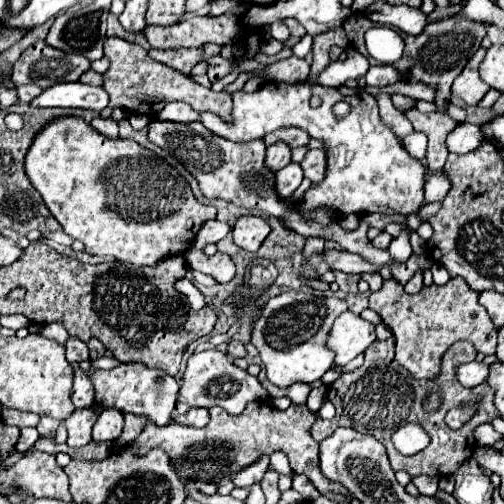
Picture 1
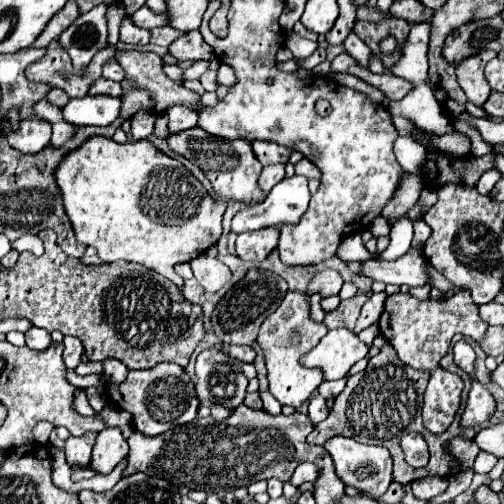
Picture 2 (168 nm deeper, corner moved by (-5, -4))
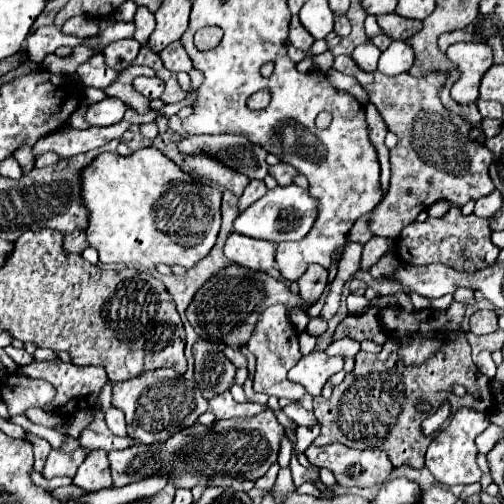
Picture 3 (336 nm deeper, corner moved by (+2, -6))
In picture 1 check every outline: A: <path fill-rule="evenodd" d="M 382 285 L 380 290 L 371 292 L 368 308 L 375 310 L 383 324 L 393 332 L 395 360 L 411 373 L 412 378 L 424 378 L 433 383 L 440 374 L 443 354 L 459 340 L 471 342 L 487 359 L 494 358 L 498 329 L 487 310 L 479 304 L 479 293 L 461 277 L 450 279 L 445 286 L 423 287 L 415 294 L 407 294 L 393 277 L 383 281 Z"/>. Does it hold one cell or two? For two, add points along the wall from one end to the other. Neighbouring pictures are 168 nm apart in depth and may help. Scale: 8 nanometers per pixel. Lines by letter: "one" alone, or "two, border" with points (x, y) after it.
A: one

